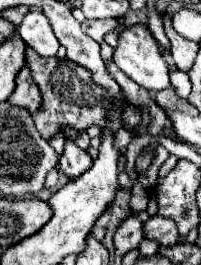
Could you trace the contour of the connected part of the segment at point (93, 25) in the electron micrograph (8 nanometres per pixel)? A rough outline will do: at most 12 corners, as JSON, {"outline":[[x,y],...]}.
{"outline":[[84,20],[82,32],[96,42],[118,26],[116,20]]}

